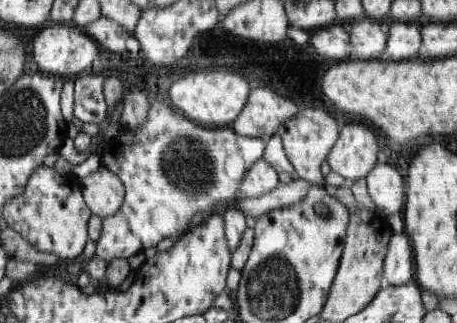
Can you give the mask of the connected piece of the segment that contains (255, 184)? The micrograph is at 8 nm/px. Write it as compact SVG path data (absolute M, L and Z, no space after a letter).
M262 158L253 164L239 186L239 196L257 198L278 187L278 171Z

